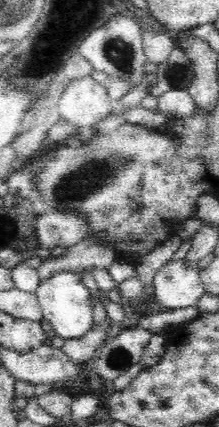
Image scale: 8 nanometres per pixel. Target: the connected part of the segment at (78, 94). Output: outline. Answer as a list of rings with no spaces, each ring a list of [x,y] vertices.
[[[85,75],[85,77],[81,77],[81,79],[73,79],[73,82],[70,83],[70,85],[65,89],[65,92],[62,94],[61,101],[59,101],[59,111],[61,111],[61,117],[65,119],[65,122],[69,122],[69,124],[77,126],[77,128],[79,128],[79,134],[83,133],[84,131],[90,131],[94,135],[95,133],[99,133],[99,132],[94,132],[94,126],[100,120],[107,118],[114,111],[114,109],[115,109],[114,104],[112,104],[112,100],[111,97],[109,96],[109,93],[107,92],[107,89],[103,85],[99,84],[96,80],[94,80],[91,75]]]

